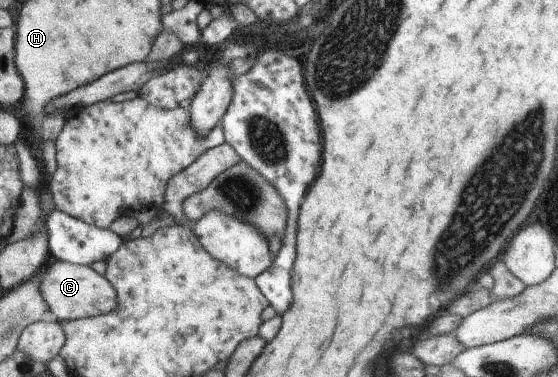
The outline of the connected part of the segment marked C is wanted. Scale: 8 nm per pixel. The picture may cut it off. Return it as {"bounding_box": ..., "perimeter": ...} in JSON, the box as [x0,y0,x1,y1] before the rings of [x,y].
{"bounding_box":[42,260,117,319],"perimeter":[[[51,260],[42,275],[42,294],[49,304],[50,311],[58,319],[99,317],[117,309],[117,289],[112,281],[91,267],[83,264],[72,264],[66,261]]]}

